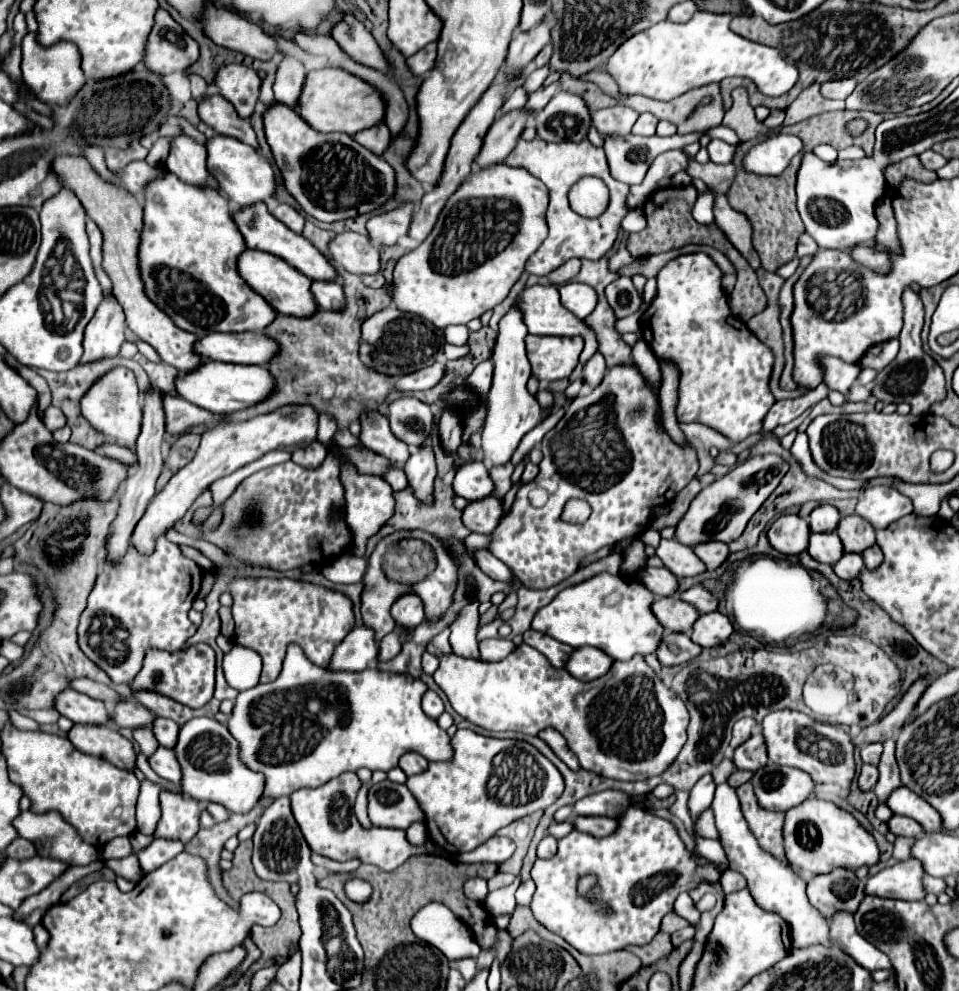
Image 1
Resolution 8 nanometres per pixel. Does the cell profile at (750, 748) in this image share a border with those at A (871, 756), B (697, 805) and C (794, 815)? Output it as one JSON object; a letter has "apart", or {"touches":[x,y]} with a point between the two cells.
{"A":"apart","B":"apart","C":"apart"}

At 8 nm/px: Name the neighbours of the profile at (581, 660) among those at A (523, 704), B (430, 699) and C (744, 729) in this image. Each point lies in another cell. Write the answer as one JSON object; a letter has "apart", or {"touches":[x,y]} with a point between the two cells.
{"A":{"touches":[587,680]},"B":"apart","C":"apart"}

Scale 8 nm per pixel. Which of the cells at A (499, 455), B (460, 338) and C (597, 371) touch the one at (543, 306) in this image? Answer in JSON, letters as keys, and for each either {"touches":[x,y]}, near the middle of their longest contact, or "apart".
{"A":{"touches":[521,318]},"B":"apart","C":{"touches":[591,357]}}

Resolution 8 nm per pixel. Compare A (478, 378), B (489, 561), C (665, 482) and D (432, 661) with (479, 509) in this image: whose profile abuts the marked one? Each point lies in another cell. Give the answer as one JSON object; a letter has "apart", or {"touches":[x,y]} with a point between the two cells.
{"A":"apart","B":"apart","C":{"touches":[498,524]},"D":"apart"}

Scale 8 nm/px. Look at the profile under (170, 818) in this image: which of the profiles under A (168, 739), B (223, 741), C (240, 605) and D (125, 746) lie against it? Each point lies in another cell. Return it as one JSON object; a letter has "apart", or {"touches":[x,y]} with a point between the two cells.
{"A":"apart","B":{"touches":[192,797]},"C":"apart","D":"apart"}

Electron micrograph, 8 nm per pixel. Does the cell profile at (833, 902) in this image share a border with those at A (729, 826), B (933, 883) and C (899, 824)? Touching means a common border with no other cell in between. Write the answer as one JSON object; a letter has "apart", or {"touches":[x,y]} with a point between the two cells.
{"A":{"touches":[812,904]},"B":"apart","C":"apart"}

